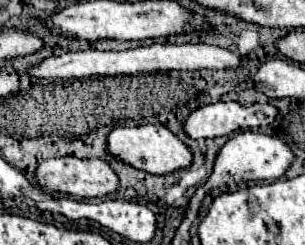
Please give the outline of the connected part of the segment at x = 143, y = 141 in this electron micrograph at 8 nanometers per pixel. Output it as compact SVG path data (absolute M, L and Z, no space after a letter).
M145 124L145 126L135 126L135 128L115 128L109 138L109 154L121 158L123 162L131 164L133 168L145 170L149 174L171 174L175 170L185 170L193 164L193 154L191 150L163 124Z

